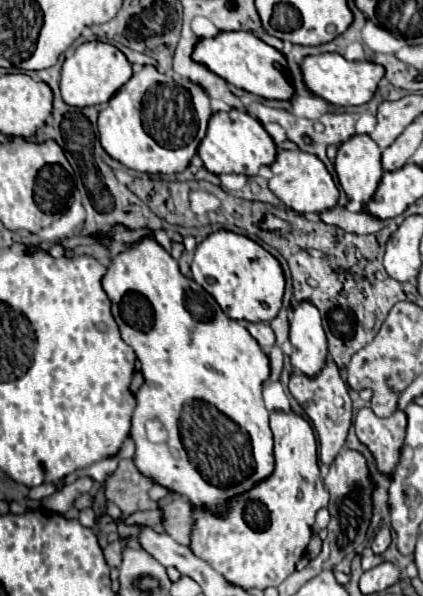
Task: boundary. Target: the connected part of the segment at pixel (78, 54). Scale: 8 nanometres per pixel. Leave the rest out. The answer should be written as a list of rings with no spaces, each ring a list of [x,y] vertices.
[[[84,42],[82,46],[76,48],[74,56],[66,58],[62,64],[60,92],[68,106],[76,108],[98,106],[108,102],[116,94],[116,90],[130,80],[130,76],[132,76],[132,66],[116,46],[104,42]]]

